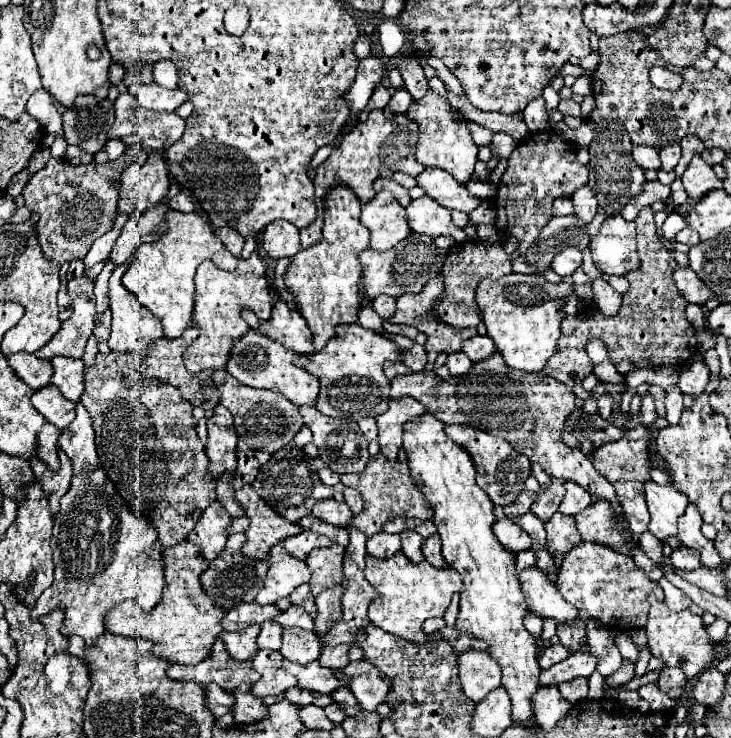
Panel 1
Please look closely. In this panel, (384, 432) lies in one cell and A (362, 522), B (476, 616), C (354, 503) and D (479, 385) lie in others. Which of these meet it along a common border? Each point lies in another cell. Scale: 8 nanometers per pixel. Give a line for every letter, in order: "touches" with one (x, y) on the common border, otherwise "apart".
A: touches (386, 456)
B: touches (407, 423)
C: apart
D: touches (413, 398)

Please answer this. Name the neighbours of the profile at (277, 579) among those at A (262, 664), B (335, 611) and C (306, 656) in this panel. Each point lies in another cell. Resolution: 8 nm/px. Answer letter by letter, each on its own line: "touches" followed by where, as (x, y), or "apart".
A: apart
B: apart
C: apart

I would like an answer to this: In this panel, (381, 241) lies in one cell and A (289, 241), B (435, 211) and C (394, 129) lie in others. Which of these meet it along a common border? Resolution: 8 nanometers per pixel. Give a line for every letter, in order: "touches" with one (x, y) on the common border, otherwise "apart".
A: apart
B: touches (408, 220)
C: touches (370, 200)

